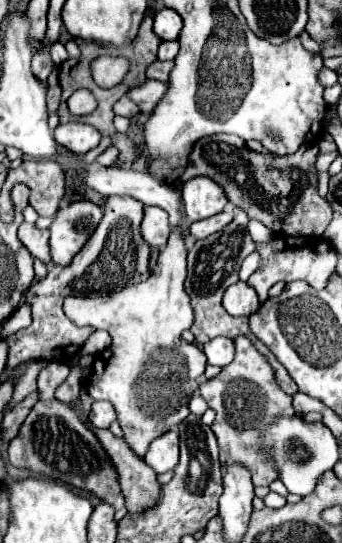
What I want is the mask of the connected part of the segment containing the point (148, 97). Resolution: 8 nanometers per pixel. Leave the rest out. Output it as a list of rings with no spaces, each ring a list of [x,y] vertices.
[[[147,80],[141,88],[129,90],[129,98],[139,104],[141,112],[151,114],[155,106],[161,102],[161,98],[165,96],[165,92],[167,92],[167,84],[157,82],[157,80]]]

